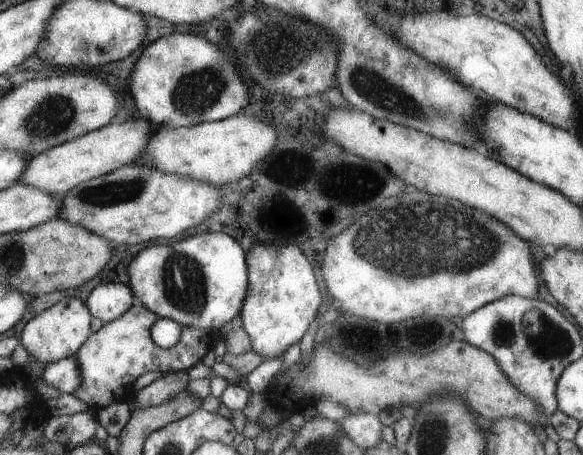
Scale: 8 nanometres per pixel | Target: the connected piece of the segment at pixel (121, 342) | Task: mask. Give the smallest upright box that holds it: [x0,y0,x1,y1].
[75,302,217,411]

